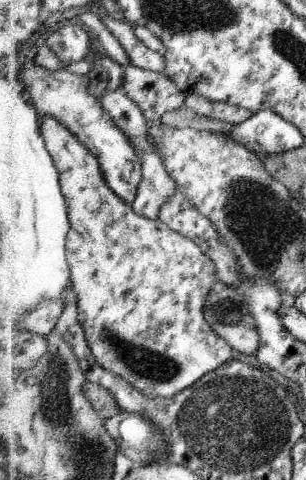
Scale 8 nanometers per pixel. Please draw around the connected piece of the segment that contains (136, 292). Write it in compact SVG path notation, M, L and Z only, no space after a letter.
M42 117L44 119L44 125L42 125L43 135L46 139L48 149L58 165L58 169L62 171L62 185L68 205L70 206L70 219L72 220L72 229L69 233L68 239L68 259L72 266L72 281L73 287L76 289L79 297L79 320L84 325L90 345L95 353L96 360L102 364L106 369L118 373L118 376L124 377L134 387L138 387L140 391L143 391L150 397L176 397L185 389L196 385L203 377L206 377L209 373L214 373L218 369L222 369L224 365L230 365L234 363L236 359L236 350L230 345L230 342L222 337L216 329L213 328L211 323L206 319L206 306L209 304L209 297L212 290L217 287L218 271L213 258L209 257L209 254L202 249L201 245L198 245L197 241L192 238L186 237L185 234L172 229L169 225L166 225L162 220L148 219L142 217L134 211L134 206L130 205L127 201L124 201L122 197L118 195L108 185L104 173L102 173L102 164L97 154L93 152L85 144L80 141L80 138L64 123L58 121L55 117Z

